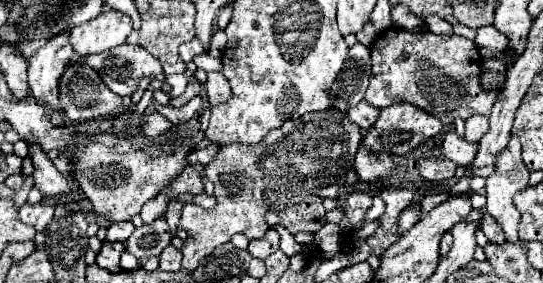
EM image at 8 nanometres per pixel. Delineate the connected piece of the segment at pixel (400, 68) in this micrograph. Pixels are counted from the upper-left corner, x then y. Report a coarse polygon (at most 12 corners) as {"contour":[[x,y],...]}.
{"contour":[[382,31],[366,101],[442,123],[490,115],[476,45]]}

